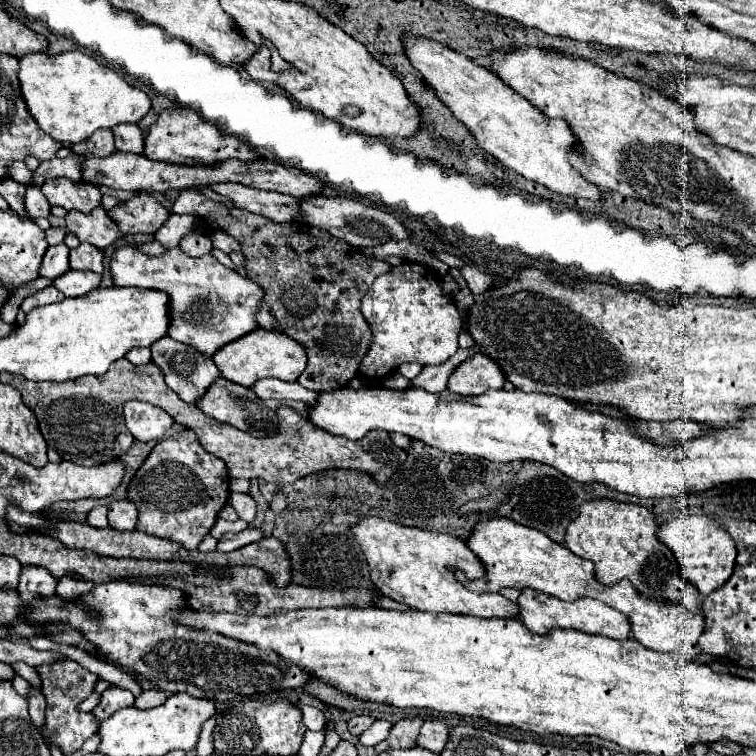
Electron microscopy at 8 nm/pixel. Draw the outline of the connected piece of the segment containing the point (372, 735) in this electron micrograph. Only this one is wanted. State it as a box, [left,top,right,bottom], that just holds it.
[359,721,393,747]

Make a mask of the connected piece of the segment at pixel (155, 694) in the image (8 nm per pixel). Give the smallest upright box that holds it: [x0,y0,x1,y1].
[135,689,169,709]

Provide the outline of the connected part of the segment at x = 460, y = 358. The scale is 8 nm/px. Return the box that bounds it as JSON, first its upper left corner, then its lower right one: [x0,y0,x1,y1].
[409,347,479,393]

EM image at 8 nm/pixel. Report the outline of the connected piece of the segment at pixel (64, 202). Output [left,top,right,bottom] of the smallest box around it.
[41,177,101,213]

